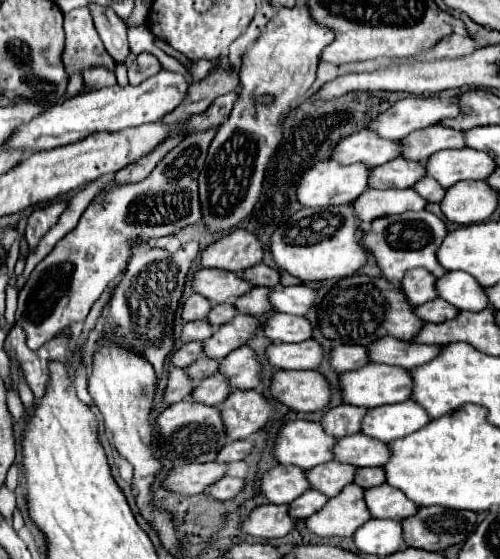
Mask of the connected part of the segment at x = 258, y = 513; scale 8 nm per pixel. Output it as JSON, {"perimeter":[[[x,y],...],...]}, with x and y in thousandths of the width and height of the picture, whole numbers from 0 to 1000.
{"perimeter":[[[522,903],[502,914],[482,946],[506,961],[550,964],[570,961],[590,946],[594,928],[578,921],[578,903]]]}

